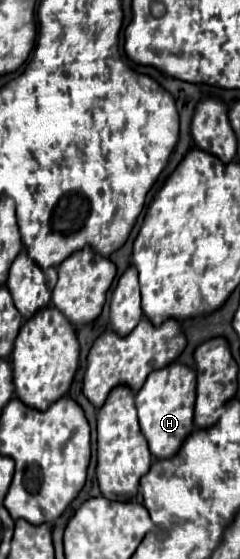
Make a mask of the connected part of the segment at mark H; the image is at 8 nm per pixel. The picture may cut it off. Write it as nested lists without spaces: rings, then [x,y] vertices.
[[[170,363],[168,367],[162,367],[158,371],[152,371],[152,375],[148,375],[146,383],[136,393],[136,409],[138,409],[142,435],[146,437],[150,453],[154,457],[166,459],[176,455],[182,441],[194,429],[192,413],[194,413],[195,400],[196,373],[188,365]]]

